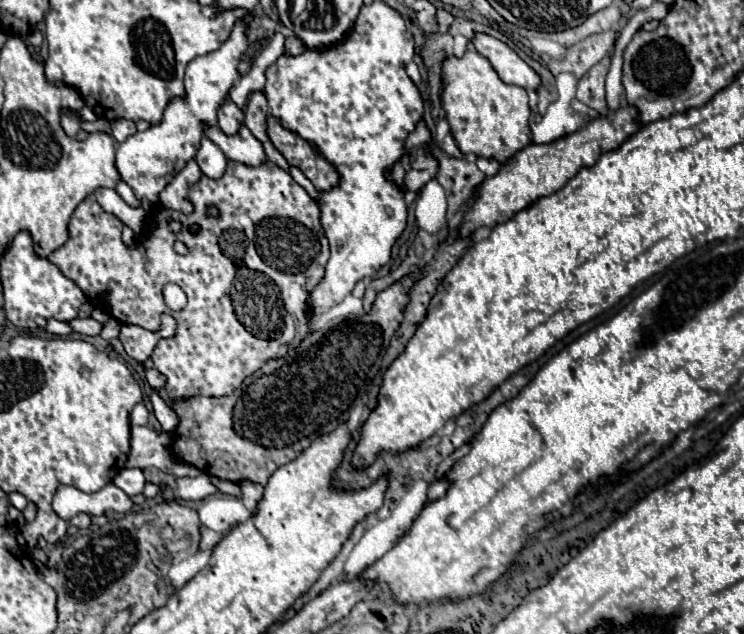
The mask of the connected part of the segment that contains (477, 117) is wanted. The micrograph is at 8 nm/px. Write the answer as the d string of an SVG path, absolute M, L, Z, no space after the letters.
M466 50L462 58L444 58L442 110L462 154L472 152L482 158L496 158L506 162L518 150L530 144L530 108L526 90L514 84L504 84L494 72L492 64L474 50Z

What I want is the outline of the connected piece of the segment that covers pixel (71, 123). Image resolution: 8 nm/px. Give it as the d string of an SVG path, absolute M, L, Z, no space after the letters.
M62 114L60 122L62 122L64 132L66 132L70 138L74 138L74 136L76 136L76 132L80 130L80 122L78 122L78 120L74 120L74 118L70 118L70 116L66 116L66 114Z

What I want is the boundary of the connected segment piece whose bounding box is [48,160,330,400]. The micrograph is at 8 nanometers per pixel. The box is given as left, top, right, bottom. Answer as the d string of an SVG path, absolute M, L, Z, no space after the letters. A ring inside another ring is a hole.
M228 160L228 168L224 172L222 178L214 180L214 178L208 178L208 176L202 176L194 186L190 186L190 192L188 192L188 200L194 204L194 212L192 214L184 214L184 212L176 212L172 208L166 208L166 206L158 206L152 210L152 218L148 222L148 230L146 234L138 236L136 242L132 246L126 246L122 242L122 222L104 212L100 208L100 204L96 204L96 200L92 200L92 196L88 196L72 214L70 222L68 222L68 242L64 246L60 246L56 252L52 252L52 256L48 256L48 260L60 268L60 272L70 278L72 282L78 284L78 288L86 294L88 300L92 302L100 302L108 308L110 316L116 318L120 324L134 324L134 326L140 326L144 330L158 330L160 328L160 314L168 312L170 316L176 318L178 322L178 332L174 338L170 340L158 340L154 352L152 352L152 360L154 360L154 366L156 370L160 370L164 376L166 376L166 392L170 396L170 400L178 400L178 398L192 398L192 396L230 396L236 388L240 388L240 384L252 376L254 372L258 372L268 360L274 360L274 358L282 358L288 354L288 350L292 348L298 348L300 342L312 332L310 330L310 306L308 306L308 296L310 292L320 284L320 280L324 278L324 266L330 258L330 250L328 250L328 240L324 236L324 230L320 226L320 208L316 204L314 198L308 196L308 192L298 184L294 182L294 178L282 170L278 164L266 160L262 162L260 166L248 166L248 164L240 164L240 162L234 162L234 160ZM208 204L216 204L220 208L220 216L218 218L208 218L206 216L206 206ZM168 218L176 218L182 222L184 230L180 234L172 234L168 230ZM192 226L198 226L198 234L192 234L190 228ZM180 240L188 246L188 252L186 254L178 254L174 250L174 242ZM168 282L174 282L178 284L186 296L188 296L188 306L182 310L182 312L172 312L170 308L166 308L164 304L164 298L162 298L162 286L168 284Z

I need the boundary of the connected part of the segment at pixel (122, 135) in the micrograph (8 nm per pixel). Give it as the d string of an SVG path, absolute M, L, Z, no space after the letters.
M114 120L112 122L112 136L118 142L124 142L128 136L132 136L136 132L136 126L132 120Z

